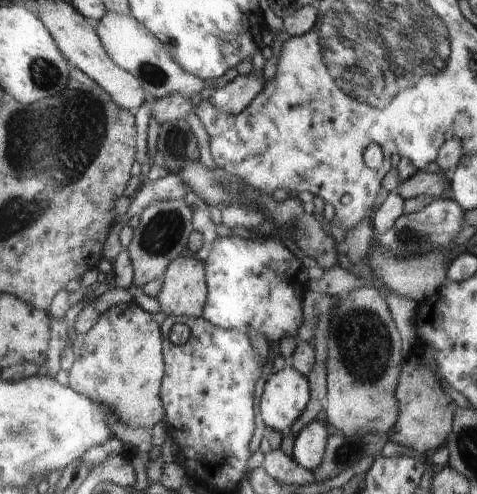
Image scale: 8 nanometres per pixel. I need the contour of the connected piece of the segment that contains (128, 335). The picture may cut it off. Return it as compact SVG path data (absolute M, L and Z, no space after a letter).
M130 302L100 315L99 321L86 334L73 342L75 363L70 371L71 387L80 394L104 402L121 421L134 429L151 429L156 424L170 427L163 401L166 377L163 326L154 316Z

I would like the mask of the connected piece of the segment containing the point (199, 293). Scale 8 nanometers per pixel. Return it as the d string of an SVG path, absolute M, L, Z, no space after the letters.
M182 256L170 266L159 302L167 316L204 318L209 282L204 261Z

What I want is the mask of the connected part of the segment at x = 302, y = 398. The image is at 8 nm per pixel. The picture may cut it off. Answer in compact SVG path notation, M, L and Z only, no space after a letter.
M287 365L266 382L260 412L266 427L285 434L304 412L310 400L306 377Z

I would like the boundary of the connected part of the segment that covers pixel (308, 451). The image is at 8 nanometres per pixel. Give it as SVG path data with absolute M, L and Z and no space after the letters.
M322 418L304 426L295 437L293 460L308 471L316 470L324 458L324 448L328 440Z

